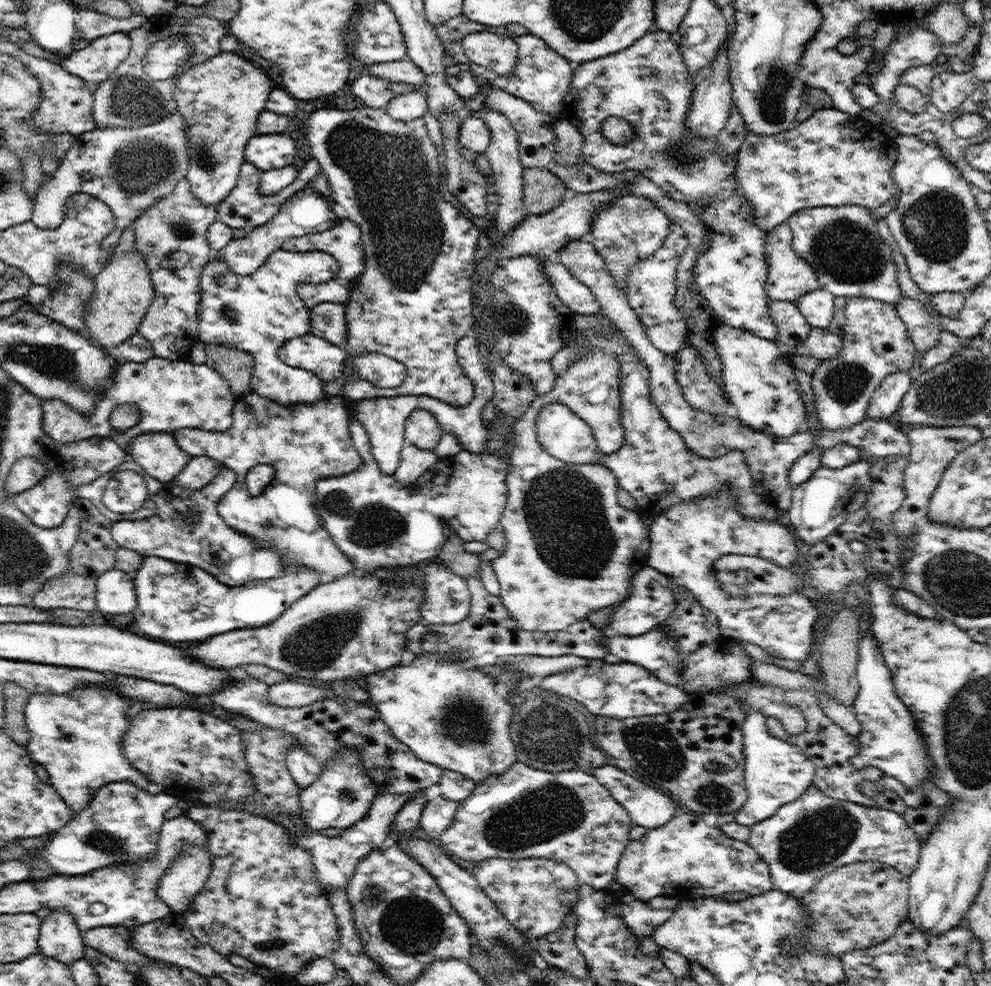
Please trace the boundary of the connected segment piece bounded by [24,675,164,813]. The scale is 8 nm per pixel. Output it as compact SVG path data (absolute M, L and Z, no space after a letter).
M114 675L99 684L91 682L88 686L79 686L66 694L31 693L24 709L25 721L30 731L30 740L25 748L30 758L46 769L48 782L73 813L86 809L90 805L92 795L96 795L96 791L100 791L104 784L114 781L131 781L152 795L164 792L162 784L154 784L125 757L122 743L131 718L127 713L128 706L133 702L129 696L120 694L115 688L117 678L118 675Z

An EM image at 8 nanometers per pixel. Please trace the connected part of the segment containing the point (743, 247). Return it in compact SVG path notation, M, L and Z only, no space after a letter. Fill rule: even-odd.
M654 28L648 31L639 41L636 41L632 46L629 46L626 50L621 50L620 52L614 54L608 54L604 58L595 58L594 61L583 62L574 69L574 74L568 89L567 94L565 95L564 101L564 110L561 113L561 118L564 121L568 121L570 124L573 124L578 130L579 133L584 137L584 146L582 148L582 157L584 161L588 161L588 164L595 166L600 172L605 173L623 173L624 170L637 170L641 172L646 178L655 182L658 186L661 186L665 192L669 193L669 196L675 201L685 202L687 205L692 200L700 198L701 196L706 196L708 198L709 204L705 208L701 220L708 227L708 230L712 232L712 242L710 247L707 249L707 252L702 256L698 257L697 260L692 265L692 272L694 274L695 284L697 284L697 289L701 294L701 298L706 300L708 303L708 308L714 312L716 319L721 322L728 324L736 329L746 330L760 338L764 338L782 347L780 343L776 340L776 324L770 318L768 314L768 293L766 290L766 281L768 280L769 273L769 264L767 258L765 257L765 244L767 241L768 231L762 230L758 225L755 225L751 221L751 216L753 216L753 206L750 201L746 201L742 195L736 194L735 188L737 187L737 180L735 177L735 170L737 165L737 154L732 153L727 157L723 157L717 153L717 136L709 136L706 138L695 137L689 133L689 128L685 127L685 120L687 120L688 111L690 108L690 101L692 101L692 94L695 89L694 79L691 77L691 74L688 72L687 66L683 61L683 54L680 52L678 42L675 39L674 34L669 34L665 30L660 30ZM608 117L618 117L621 120L624 120L626 124L633 126L634 137L630 139L629 142L616 146L612 144L607 138L604 138L604 135L601 131L601 126L603 120Z

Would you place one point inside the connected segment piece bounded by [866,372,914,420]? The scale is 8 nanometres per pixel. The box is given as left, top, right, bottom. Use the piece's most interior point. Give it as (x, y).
(886, 399)

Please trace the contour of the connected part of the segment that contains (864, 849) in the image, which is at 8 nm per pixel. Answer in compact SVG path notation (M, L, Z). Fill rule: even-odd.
M811 787L802 797L780 809L762 822L749 826L750 834L747 844L769 864L773 888L801 899L808 894L817 882L829 872L845 864L874 861L893 866L902 874L910 875L920 861L920 840L918 835L908 827L903 815L884 808L870 808L840 801L823 794L818 788Z

